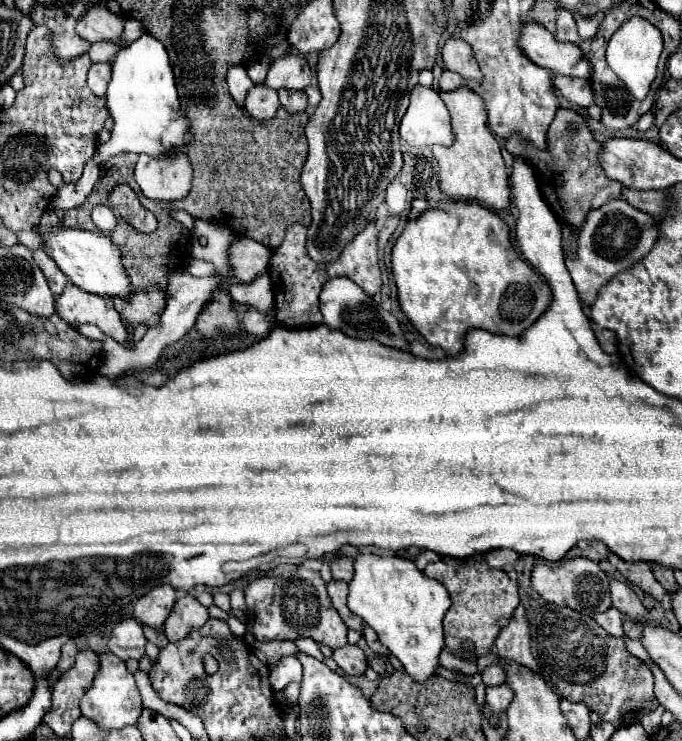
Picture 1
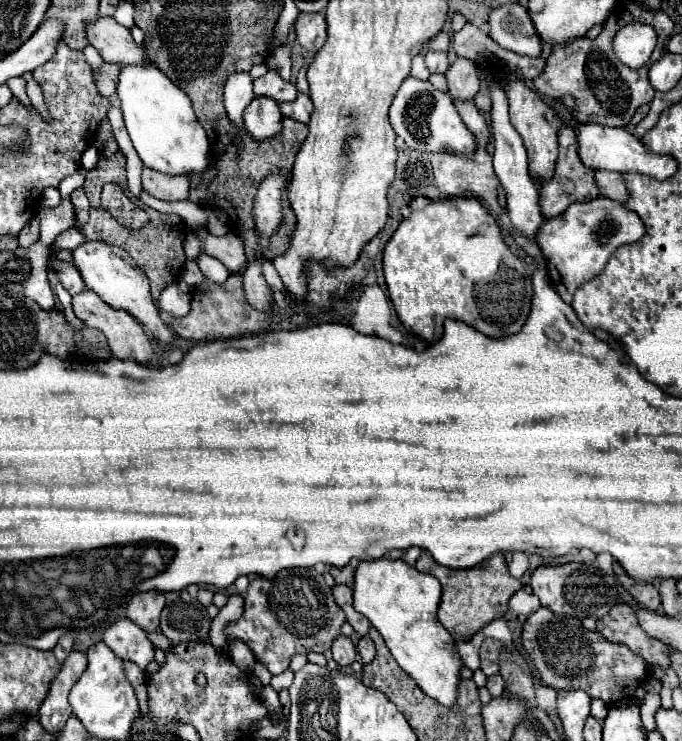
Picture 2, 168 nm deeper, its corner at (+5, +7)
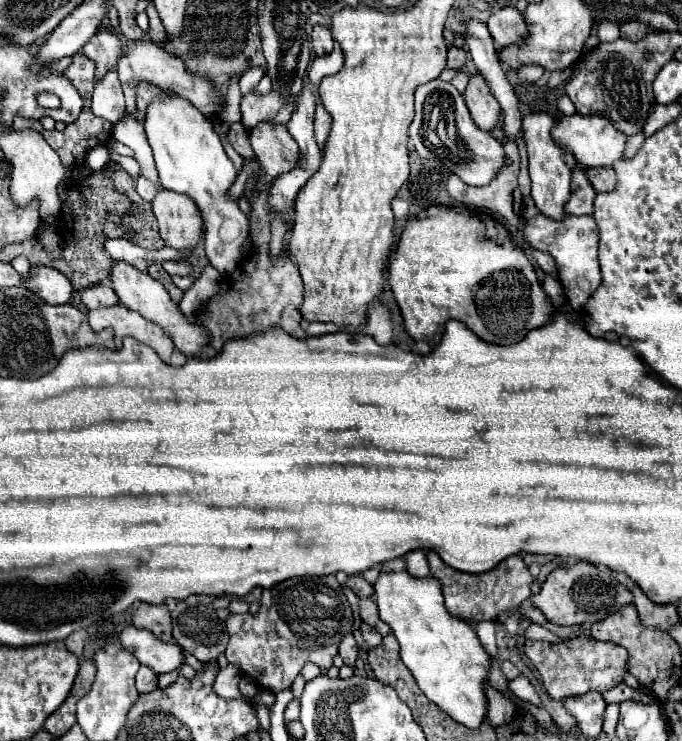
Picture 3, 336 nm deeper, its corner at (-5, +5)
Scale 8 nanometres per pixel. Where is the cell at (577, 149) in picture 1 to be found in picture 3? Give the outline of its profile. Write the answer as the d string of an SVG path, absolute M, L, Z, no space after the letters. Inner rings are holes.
M576 166L574 172L572 172L572 194L570 194L570 200L564 206L564 212L576 214L576 216L592 214L594 198L596 198L596 190L592 188L592 184L588 180L586 170Z

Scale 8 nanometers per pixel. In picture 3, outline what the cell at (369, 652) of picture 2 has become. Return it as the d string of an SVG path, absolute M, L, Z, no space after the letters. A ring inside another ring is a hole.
M362 624L362 636L364 636L364 642L368 644L368 648L376 648L380 642L382 642L382 636L378 632L374 632L374 628L368 628L368 624Z

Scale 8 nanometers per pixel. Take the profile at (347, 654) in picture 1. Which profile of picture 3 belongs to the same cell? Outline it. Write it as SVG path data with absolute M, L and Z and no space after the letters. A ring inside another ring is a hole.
M346 634L342 638L342 642L340 642L340 656L342 656L346 666L354 666L356 658L358 658L358 644L356 644L352 634Z

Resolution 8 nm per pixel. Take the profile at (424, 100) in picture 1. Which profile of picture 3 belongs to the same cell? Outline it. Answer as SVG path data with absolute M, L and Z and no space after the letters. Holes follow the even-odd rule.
M432 80L418 86L416 116L410 124L408 134L416 146L418 156L448 168L470 186L488 184L496 176L498 168L504 166L502 144L490 132L480 130L472 122L462 94L450 82Z

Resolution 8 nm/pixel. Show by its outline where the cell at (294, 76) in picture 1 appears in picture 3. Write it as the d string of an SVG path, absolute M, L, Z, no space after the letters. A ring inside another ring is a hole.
M250 92L242 96L242 124L244 128L254 128L262 120L272 120L276 124L286 124L298 106L296 96L282 96L278 92L256 94Z

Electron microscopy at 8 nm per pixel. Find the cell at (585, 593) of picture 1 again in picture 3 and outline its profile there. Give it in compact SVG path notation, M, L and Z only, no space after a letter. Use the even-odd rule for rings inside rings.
M578 562L574 566L560 566L548 574L542 590L530 596L536 608L540 608L546 618L560 626L570 624L594 624L616 610L632 604L632 592L620 584L604 566L596 566L590 562Z

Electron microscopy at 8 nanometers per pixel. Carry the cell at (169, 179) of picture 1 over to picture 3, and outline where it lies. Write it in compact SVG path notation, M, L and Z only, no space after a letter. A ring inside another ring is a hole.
M158 190L152 200L152 210L166 246L178 250L196 248L202 234L202 216L190 196L172 190Z

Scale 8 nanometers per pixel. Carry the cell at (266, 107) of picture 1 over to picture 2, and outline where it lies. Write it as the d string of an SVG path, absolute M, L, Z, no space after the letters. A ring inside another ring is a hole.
M254 98L244 110L246 132L260 142L274 138L280 132L280 120L280 108L272 98Z

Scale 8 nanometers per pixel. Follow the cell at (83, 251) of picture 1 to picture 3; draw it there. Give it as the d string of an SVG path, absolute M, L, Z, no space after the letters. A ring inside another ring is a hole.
M114 262L112 268L110 268L110 280L112 280L112 288L114 288L118 300L120 300L126 308L136 310L136 312L140 312L142 316L146 316L148 320L152 320L152 322L156 322L158 326L162 326L164 332L172 338L176 350L180 350L184 356L188 356L188 358L190 358L190 354L196 356L196 354L200 352L200 348L208 344L206 332L202 332L202 328L198 328L198 324L192 324L192 322L180 312L180 308L174 306L174 302L170 300L170 296L168 296L168 292L166 292L166 288L164 288L158 280L154 280L150 274L146 274L146 272L138 270L138 268L134 268L132 264L126 264L126 262Z

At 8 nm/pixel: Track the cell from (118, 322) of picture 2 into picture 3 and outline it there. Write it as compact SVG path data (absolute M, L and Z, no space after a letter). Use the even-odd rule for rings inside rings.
M122 304L90 310L88 322L94 332L100 332L104 328L112 328L116 332L116 346L118 348L122 346L122 340L126 336L132 336L132 338L148 344L166 364L170 362L174 344L164 334L164 330L158 324L146 320L144 316L138 316L138 312L132 312Z

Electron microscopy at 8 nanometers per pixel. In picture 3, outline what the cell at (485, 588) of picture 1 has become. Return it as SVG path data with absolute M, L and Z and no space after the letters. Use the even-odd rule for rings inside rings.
M428 550L426 556L428 556L428 564L430 564L430 574L442 582L446 610L450 612L450 616L456 616L456 618L468 622L470 626L476 626L482 620L498 620L500 614L504 614L508 610L516 610L532 594L530 588L532 588L534 578L530 576L526 564L522 562L522 556L510 556L510 558L502 560L502 564L498 564L496 568L492 568L490 572L484 572L484 574L458 572L454 568L446 566L434 550Z

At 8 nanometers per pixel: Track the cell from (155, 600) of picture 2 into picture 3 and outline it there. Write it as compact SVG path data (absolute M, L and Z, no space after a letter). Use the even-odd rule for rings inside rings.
M142 602L132 616L132 624L136 628L146 628L154 636L158 636L162 642L172 640L172 620L170 620L170 610L166 604L148 604Z

